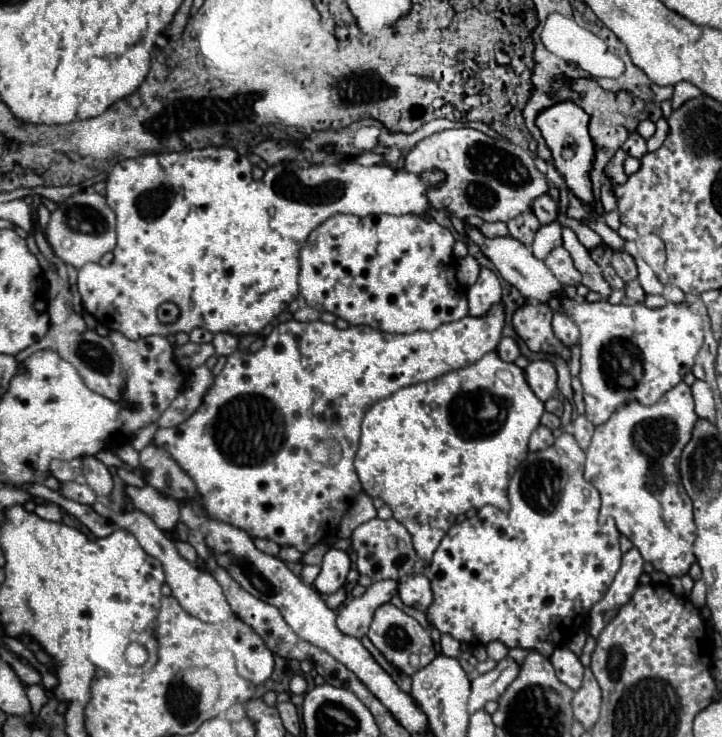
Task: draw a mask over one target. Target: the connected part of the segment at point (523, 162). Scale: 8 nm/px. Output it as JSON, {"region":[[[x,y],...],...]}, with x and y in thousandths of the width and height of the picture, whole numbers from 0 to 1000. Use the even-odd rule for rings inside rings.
{"region":[[[645,171],[604,179],[582,190],[562,209],[560,225],[576,236],[593,228],[609,228],[618,233],[618,250],[593,263],[598,282],[612,285],[618,293],[662,293],[670,301],[704,301],[734,285],[734,277],[759,258],[756,242],[740,225],[740,214],[731,204]]]}

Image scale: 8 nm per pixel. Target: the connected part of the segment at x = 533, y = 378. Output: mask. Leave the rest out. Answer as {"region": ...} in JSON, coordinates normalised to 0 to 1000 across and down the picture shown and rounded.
{"region":[[[742,488],[734,491],[726,502],[729,507],[729,518],[734,524],[734,529],[751,543],[756,545],[762,537],[770,535],[770,502],[759,488]]]}

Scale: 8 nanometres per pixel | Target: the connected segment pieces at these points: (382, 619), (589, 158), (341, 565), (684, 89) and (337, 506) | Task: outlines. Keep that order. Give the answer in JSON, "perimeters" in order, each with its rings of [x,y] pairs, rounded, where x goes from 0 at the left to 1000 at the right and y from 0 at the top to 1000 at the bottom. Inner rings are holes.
{"perimeters":[[[[535,817],[535,820],[529,820],[529,822],[521,825],[515,847],[512,847],[510,866],[535,890],[537,898],[543,898],[548,906],[557,909],[557,915],[565,915],[565,917],[571,917],[576,912],[576,906],[568,904],[568,887],[571,885],[582,887],[584,879],[598,879],[601,877],[598,868],[596,868],[596,860],[571,836],[565,836],[562,830],[557,830],[554,825],[548,825],[540,817]]],[[[781,136],[781,138],[773,138],[762,147],[753,147],[745,155],[742,168],[745,168],[745,174],[756,190],[762,209],[765,209],[767,228],[778,239],[781,255],[792,266],[798,266],[817,285],[820,293],[828,293],[828,288],[823,285],[823,261],[820,261],[820,244],[817,244],[817,228],[823,225],[823,193],[820,193],[820,185],[814,179],[817,155],[812,155],[792,136]]],[[[454,746],[449,760],[446,760],[446,773],[440,779],[440,784],[435,787],[435,798],[446,806],[463,806],[479,787],[485,773],[485,757],[476,746]]],[[[939,111],[934,117],[934,130],[931,130],[931,147],[939,149],[950,136],[956,133],[967,133],[972,128],[972,122],[967,122],[961,114],[956,111]]],[[[695,412],[684,415],[668,431],[645,429],[634,437],[612,440],[609,445],[604,445],[598,450],[579,448],[579,450],[571,450],[571,453],[535,453],[535,450],[518,448],[512,442],[485,442],[479,448],[471,448],[463,440],[452,440],[446,434],[438,434],[438,437],[413,437],[413,434],[391,437],[371,453],[371,459],[366,461],[366,469],[357,478],[327,475],[324,480],[319,480],[316,488],[313,488],[313,497],[296,513],[296,521],[285,532],[277,554],[260,570],[255,570],[247,578],[219,581],[219,586],[213,589],[213,602],[227,605],[238,616],[238,621],[252,632],[252,638],[271,654],[271,662],[280,673],[280,684],[283,684],[288,700],[296,700],[299,706],[313,706],[316,711],[335,716],[338,722],[343,722],[346,730],[371,730],[371,733],[380,733],[382,738],[388,738],[388,741],[407,741],[416,749],[427,749],[443,733],[449,733],[452,727],[465,722],[465,716],[468,716],[474,700],[479,697],[488,676],[493,676],[501,668],[499,651],[496,651],[493,638],[490,638],[490,619],[493,619],[496,600],[499,600],[499,573],[504,567],[504,559],[518,545],[537,540],[540,535],[546,535],[548,529],[554,529],[560,524],[601,516],[601,513],[607,513],[618,505],[626,505],[626,502],[634,502],[634,499],[643,499],[643,497],[662,491],[673,478],[687,475],[687,469],[695,459],[695,442],[698,442]]]]}

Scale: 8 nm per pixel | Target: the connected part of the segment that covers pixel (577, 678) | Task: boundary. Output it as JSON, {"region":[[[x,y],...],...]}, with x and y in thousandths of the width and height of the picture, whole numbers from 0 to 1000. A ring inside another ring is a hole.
{"region":[[[784,877],[778,879],[770,879],[765,893],[762,893],[767,909],[770,909],[770,917],[778,928],[784,928],[787,934],[792,936],[801,936],[806,931],[806,917],[809,917],[809,904],[803,901],[801,890],[792,887]]]}

